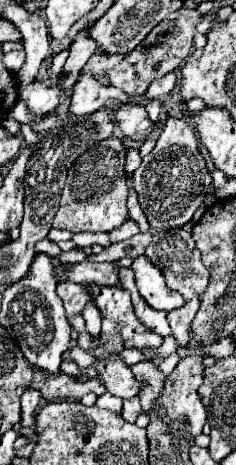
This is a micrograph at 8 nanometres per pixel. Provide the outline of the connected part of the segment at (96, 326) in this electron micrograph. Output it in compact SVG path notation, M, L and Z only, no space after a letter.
M92 299L86 303L82 317L86 319L86 331L90 331L94 337L100 337L100 311L94 309Z

